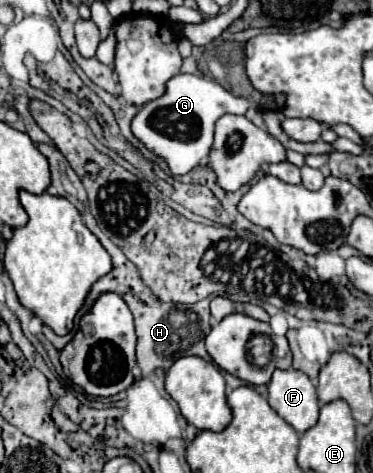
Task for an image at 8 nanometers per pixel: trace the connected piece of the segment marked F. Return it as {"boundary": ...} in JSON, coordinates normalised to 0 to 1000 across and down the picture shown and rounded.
{"boundary":[[[740,782],[718,812],[718,850],[799,918],[853,892],[858,850],[831,799],[799,782]]]}

